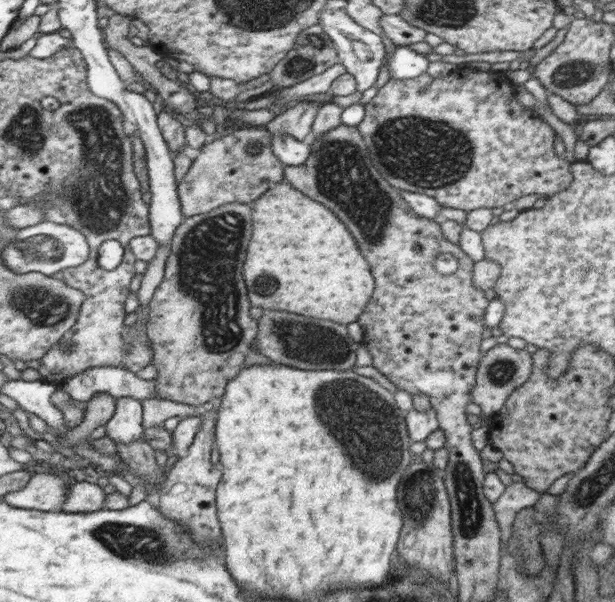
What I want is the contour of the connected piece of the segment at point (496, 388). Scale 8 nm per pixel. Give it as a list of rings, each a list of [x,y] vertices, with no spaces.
[[[505,343],[497,344],[482,355],[476,371],[476,383],[471,391],[471,401],[481,407],[484,418],[496,414],[513,393],[515,388],[523,385],[532,372],[532,354],[525,349],[513,349]]]

